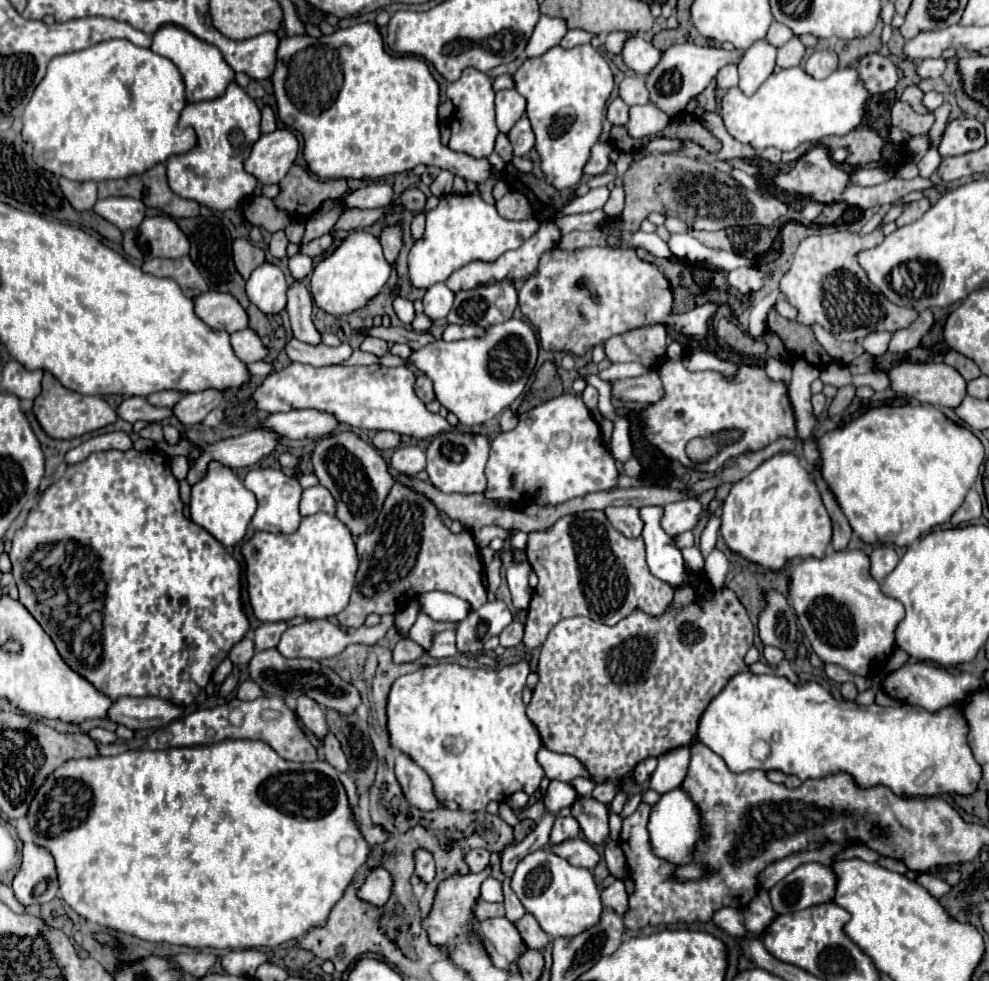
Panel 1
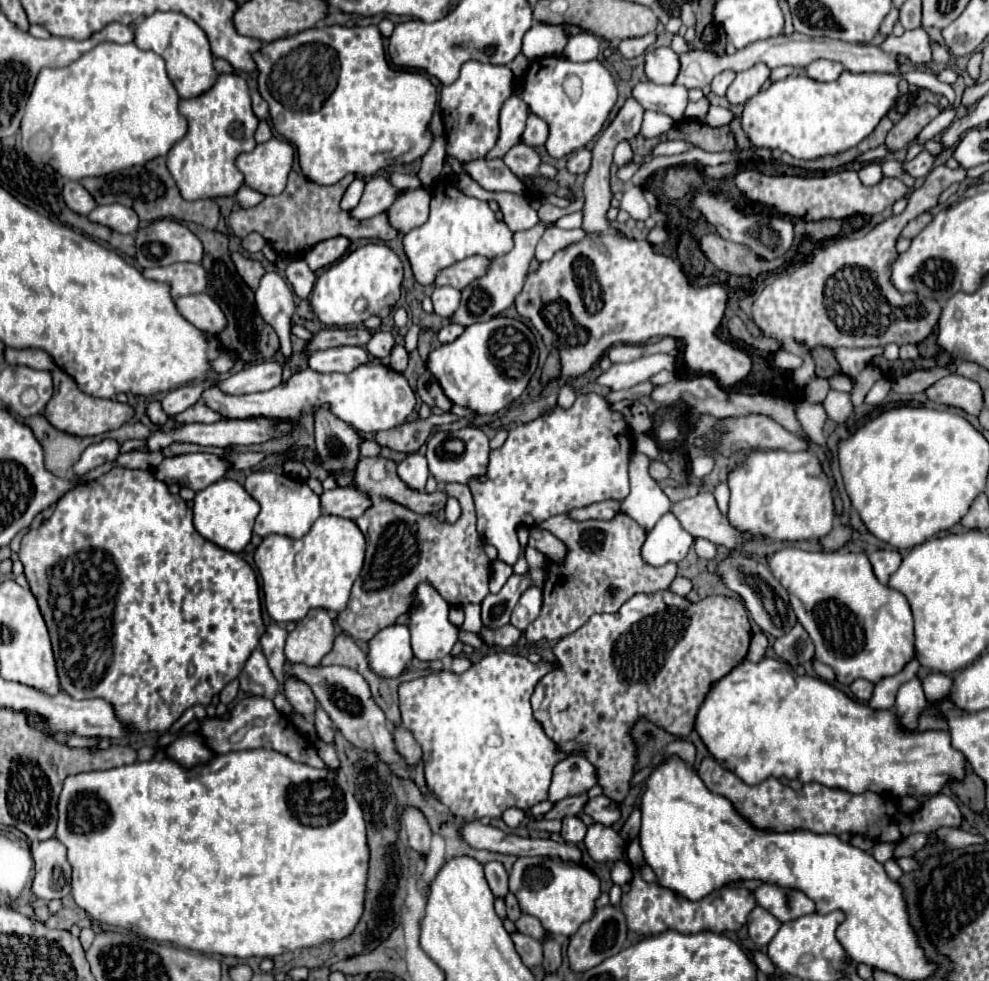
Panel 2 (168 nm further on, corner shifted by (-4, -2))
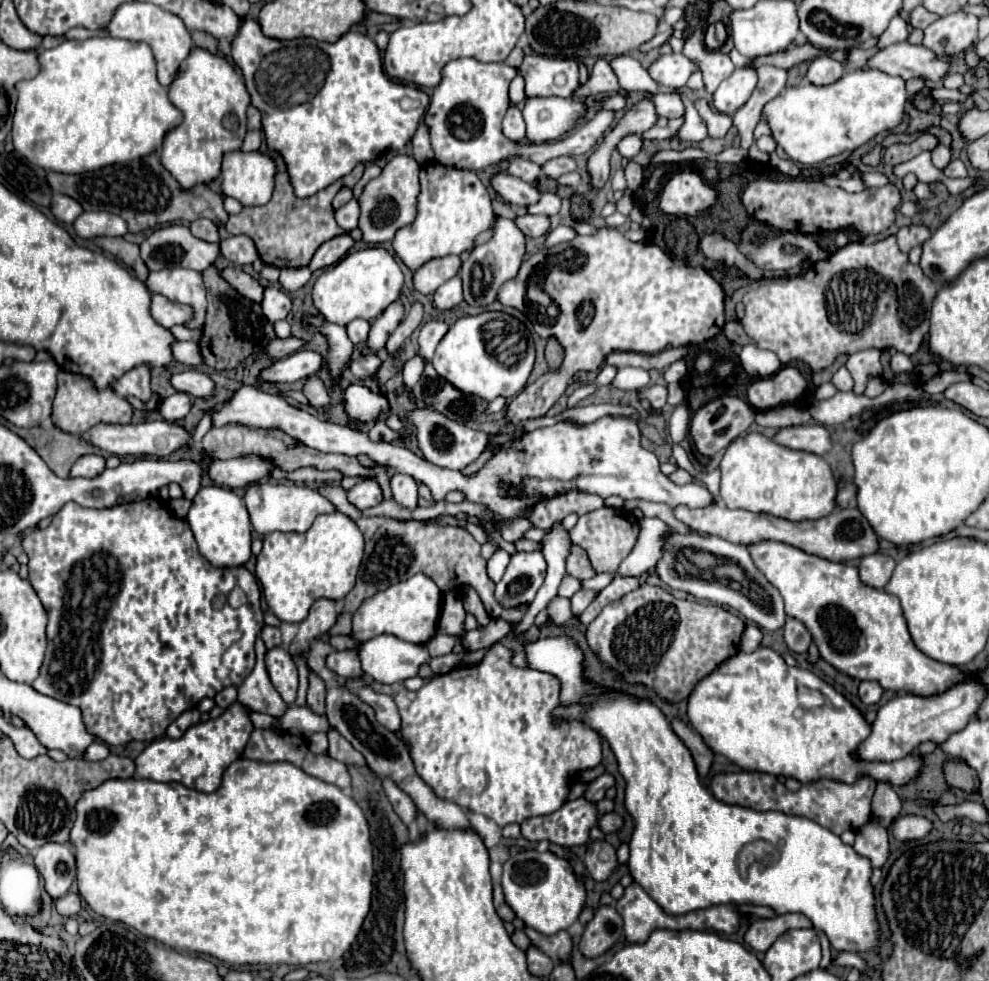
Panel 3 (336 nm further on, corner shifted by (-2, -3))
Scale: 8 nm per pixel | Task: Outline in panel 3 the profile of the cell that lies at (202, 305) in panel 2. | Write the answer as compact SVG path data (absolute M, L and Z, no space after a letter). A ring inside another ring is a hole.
M159 294L151 296L151 314L165 328L171 328L177 324L187 324L189 320L193 320L191 306L177 304L177 302L173 302L165 296L159 296Z

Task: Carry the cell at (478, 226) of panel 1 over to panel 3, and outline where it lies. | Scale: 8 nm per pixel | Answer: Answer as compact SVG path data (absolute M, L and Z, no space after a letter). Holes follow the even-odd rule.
M441 164L421 168L419 214L413 224L403 226L393 238L393 250L409 270L419 270L433 258L461 254L475 248L475 238L495 220L491 198L475 172Z

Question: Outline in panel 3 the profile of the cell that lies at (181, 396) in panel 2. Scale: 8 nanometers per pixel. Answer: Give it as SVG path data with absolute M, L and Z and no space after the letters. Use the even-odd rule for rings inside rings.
M175 392L171 396L167 396L161 404L159 404L159 414L167 420L167 422L177 422L181 418L187 416L187 412L191 410L191 400L189 394L185 392Z

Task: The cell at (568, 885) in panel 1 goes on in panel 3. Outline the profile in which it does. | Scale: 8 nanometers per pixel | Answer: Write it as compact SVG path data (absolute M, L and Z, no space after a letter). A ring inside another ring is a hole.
M525 850L511 854L511 858L503 864L501 884L505 900L513 908L515 916L537 932L549 936L567 930L579 918L587 900L585 886L583 882L579 882L569 862L555 856L553 852Z

